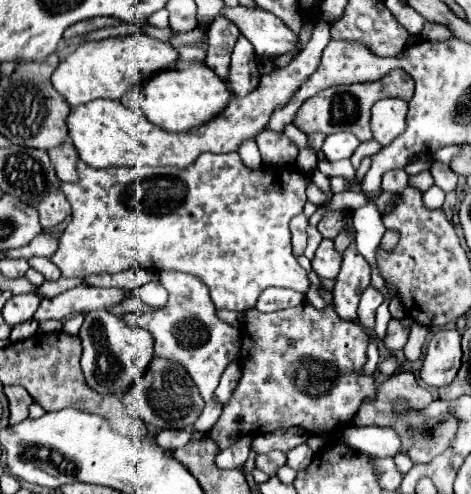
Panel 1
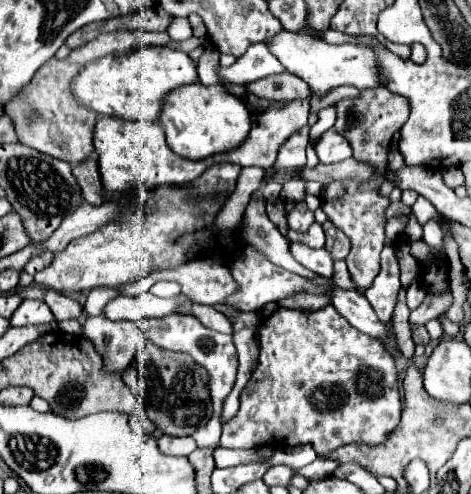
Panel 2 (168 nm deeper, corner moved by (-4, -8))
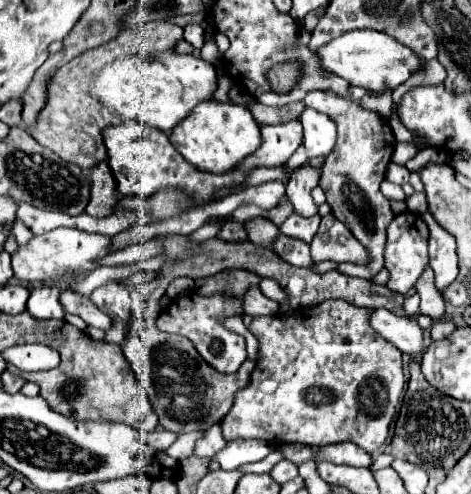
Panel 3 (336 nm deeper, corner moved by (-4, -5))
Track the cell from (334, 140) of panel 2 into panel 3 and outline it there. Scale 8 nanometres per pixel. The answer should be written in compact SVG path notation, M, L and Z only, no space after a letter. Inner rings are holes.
M304 109L300 115L300 121L304 125L304 145L306 145L306 155L308 159L316 157L328 157L336 145L336 123L314 109Z

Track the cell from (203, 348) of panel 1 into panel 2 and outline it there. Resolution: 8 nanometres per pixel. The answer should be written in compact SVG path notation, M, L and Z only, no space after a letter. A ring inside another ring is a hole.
M168 314L164 318L142 320L138 326L146 334L146 338L150 342L154 342L156 346L166 348L166 350L174 350L174 352L188 352L200 366L204 366L208 370L212 402L214 402L214 416L204 428L200 428L200 432L194 432L192 438L196 440L198 448L218 448L220 434L222 434L222 424L220 424L222 402L234 386L236 368L238 368L238 354L236 354L236 346L232 342L232 336L220 334L220 332L214 332L214 330L202 326L202 322L192 314Z

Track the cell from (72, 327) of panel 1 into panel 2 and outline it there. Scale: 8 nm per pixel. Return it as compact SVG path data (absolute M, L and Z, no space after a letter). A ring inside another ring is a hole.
M96 288L96 290L92 290L88 294L86 304L84 304L84 312L88 316L96 316L96 314L100 314L104 310L104 306L108 304L108 300L112 300L116 296L120 296L120 292L114 290L114 288Z

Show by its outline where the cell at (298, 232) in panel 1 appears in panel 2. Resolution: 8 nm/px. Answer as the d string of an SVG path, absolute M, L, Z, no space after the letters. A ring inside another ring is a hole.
M300 200L294 204L294 208L288 212L288 226L296 228L298 232L302 232L306 226L310 226L314 222L314 214L306 208L306 202Z

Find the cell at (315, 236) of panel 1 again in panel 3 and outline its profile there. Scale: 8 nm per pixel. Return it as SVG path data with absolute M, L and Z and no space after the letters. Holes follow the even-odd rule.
M292 213L282 225L280 225L280 231L288 237L294 237L294 239L302 239L304 243L310 243L318 231L318 225L320 225L320 215L314 215L314 217L300 217L298 213Z

